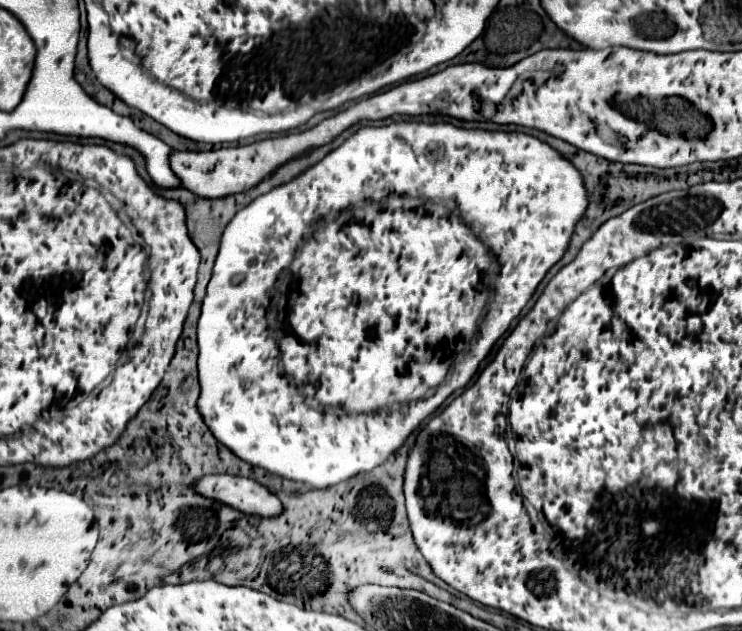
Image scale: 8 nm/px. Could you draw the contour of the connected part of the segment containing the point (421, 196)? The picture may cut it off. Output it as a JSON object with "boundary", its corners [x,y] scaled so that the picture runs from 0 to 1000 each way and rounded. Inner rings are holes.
{"boundary":[[[531,192],[526,198],[515,198],[515,201],[501,201],[501,198],[493,198],[493,201],[485,201],[477,214],[472,214],[458,233],[453,233],[450,239],[445,239],[434,255],[429,255],[426,261],[415,265],[412,271],[407,271],[399,284],[388,287],[388,290],[380,290],[377,296],[369,296],[364,306],[356,306],[350,312],[345,312],[337,325],[332,325],[329,331],[323,331],[315,347],[307,353],[307,360],[302,363],[299,369],[299,385],[296,385],[296,398],[294,398],[294,407],[291,407],[291,417],[288,417],[288,433],[286,433],[286,442],[280,448],[280,461],[278,461],[278,471],[275,471],[275,480],[272,480],[272,499],[270,499],[270,509],[267,509],[267,601],[270,601],[270,629],[267,629],[267,655],[272,661],[272,667],[278,670],[278,677],[283,680],[283,686],[291,693],[294,702],[299,702],[302,708],[313,712],[313,718],[342,737],[342,740],[353,740],[358,743],[361,750],[367,753],[375,753],[375,756],[383,756],[388,762],[399,762],[399,765],[410,765],[415,769],[418,775],[442,775],[447,769],[456,769],[458,762],[469,762],[485,750],[501,750],[507,740],[518,737],[544,702],[547,696],[555,689],[555,683],[561,683],[566,677],[566,670],[582,658],[615,616],[620,613],[628,613],[631,604],[639,597],[639,591],[644,588],[647,575],[660,563],[666,544],[685,525],[687,512],[701,499],[701,493],[712,483],[712,477],[717,474],[717,468],[722,464],[728,445],[733,442],[733,436],[760,407],[760,401],[765,398],[765,388],[768,388],[768,379],[776,366],[776,357],[782,353],[782,347],[787,344],[792,331],[792,300],[790,300],[790,290],[787,290],[787,281],[784,274],[779,271],[779,265],[774,258],[768,258],[755,239],[749,239],[747,233],[741,233],[739,227],[728,223],[725,217],[720,214],[712,214],[712,211],[704,211],[704,208],[655,208],[655,204],[623,204],[623,201],[615,201],[609,195],[601,195],[601,192],[593,192],[593,195],[569,195],[569,192]],[[606,322],[615,322],[615,328],[609,328]],[[668,404],[668,410],[674,414],[677,426],[674,433],[666,433],[663,426],[663,407]],[[369,464],[375,464],[375,490],[383,490],[388,487],[388,499],[385,499],[385,515],[372,521],[369,525],[369,534],[364,534],[361,528],[361,518],[358,518],[358,493],[361,493],[361,483],[369,471]],[[580,626],[580,639],[558,639],[558,635],[569,635]],[[458,655],[466,655],[472,658],[472,674],[461,674],[461,667],[450,667],[450,658],[458,658]],[[504,655],[512,658],[515,670],[512,674],[493,674],[491,664],[496,661],[504,661]]]}

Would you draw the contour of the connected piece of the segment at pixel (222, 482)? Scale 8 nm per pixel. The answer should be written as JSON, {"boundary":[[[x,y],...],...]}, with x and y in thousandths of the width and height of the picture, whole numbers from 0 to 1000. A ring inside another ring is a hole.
{"boundary":[[[278,753],[264,765],[264,778],[275,788],[302,794],[329,813],[369,819],[377,813],[380,800],[358,772],[348,769],[332,756],[313,756],[313,753]]]}

